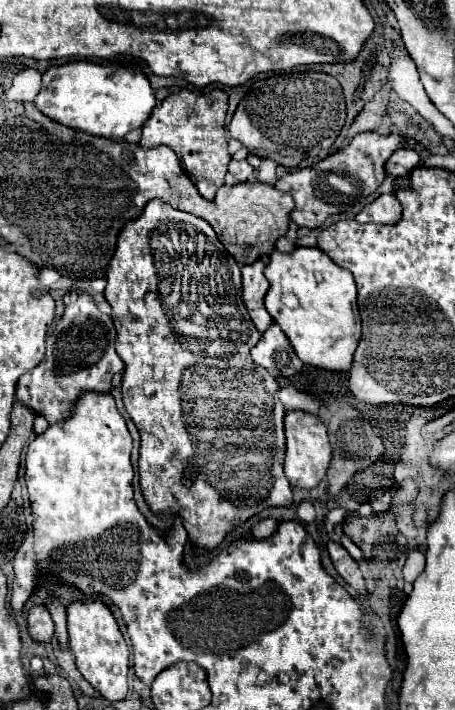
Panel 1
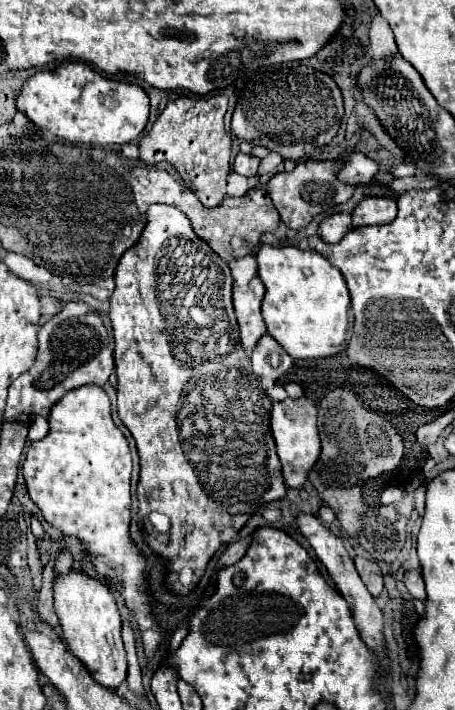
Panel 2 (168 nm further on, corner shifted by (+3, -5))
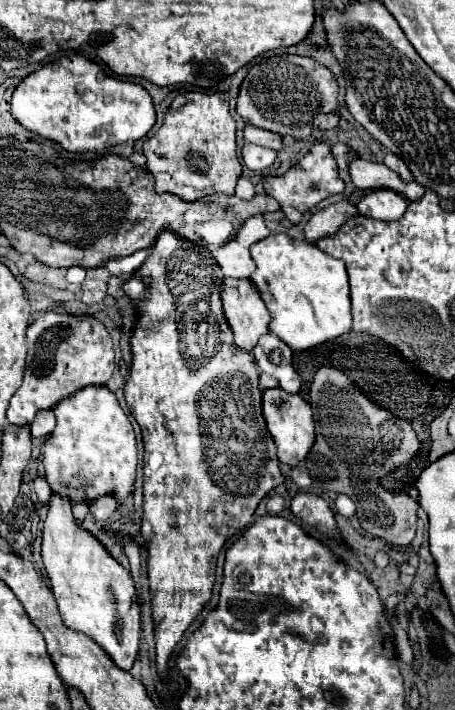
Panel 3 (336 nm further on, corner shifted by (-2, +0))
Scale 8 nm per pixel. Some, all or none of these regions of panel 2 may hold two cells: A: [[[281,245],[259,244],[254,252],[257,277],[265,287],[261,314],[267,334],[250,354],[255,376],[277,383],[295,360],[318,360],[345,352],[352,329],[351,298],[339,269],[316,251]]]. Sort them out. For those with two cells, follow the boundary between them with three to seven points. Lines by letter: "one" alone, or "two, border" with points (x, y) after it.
A: two, border (267, 334), (281, 346), (294, 360)

